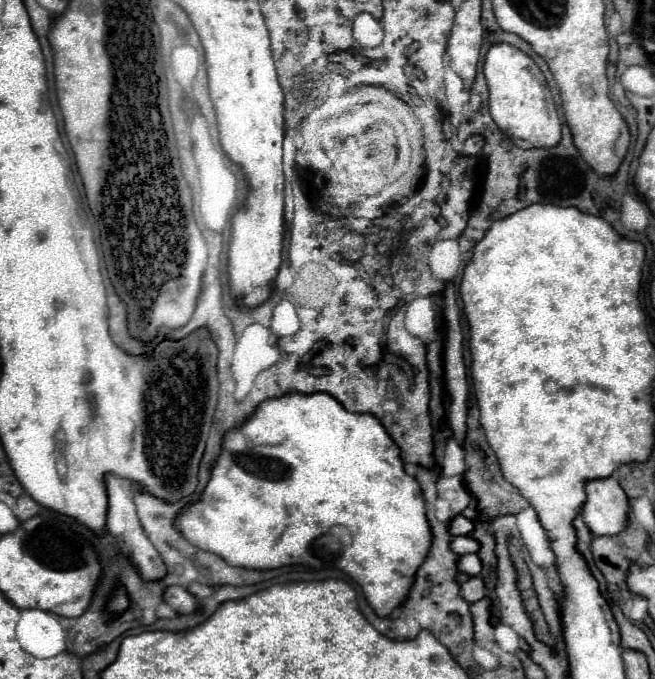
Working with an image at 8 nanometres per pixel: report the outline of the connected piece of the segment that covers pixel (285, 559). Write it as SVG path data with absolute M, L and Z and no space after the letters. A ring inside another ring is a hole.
M286 393L262 401L238 427L230 429L218 459L210 467L210 481L202 497L176 515L176 527L192 545L220 555L226 563L246 569L276 569L304 563L338 567L360 585L378 617L388 617L404 603L414 573L426 559L432 531L426 519L422 489L406 475L400 449L382 423L368 413L350 413L328 393ZM334 529L334 551L322 551L318 539Z

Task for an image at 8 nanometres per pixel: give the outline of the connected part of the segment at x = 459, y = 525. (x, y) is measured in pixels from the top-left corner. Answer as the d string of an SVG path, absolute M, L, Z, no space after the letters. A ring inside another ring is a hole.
M456 515L450 521L450 533L452 535L470 535L474 529L474 523L470 519L466 519L464 515Z

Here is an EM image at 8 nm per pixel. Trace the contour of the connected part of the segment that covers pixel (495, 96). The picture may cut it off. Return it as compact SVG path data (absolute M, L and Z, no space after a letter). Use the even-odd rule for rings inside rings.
M496 43L484 57L484 77L488 83L490 115L502 133L522 147L554 147L560 141L560 119L540 67L518 47Z

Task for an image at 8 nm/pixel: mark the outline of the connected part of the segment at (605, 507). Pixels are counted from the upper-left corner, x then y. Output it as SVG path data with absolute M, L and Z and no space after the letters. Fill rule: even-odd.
M614 477L592 479L584 487L586 501L580 517L592 535L616 535L628 521L628 497Z

